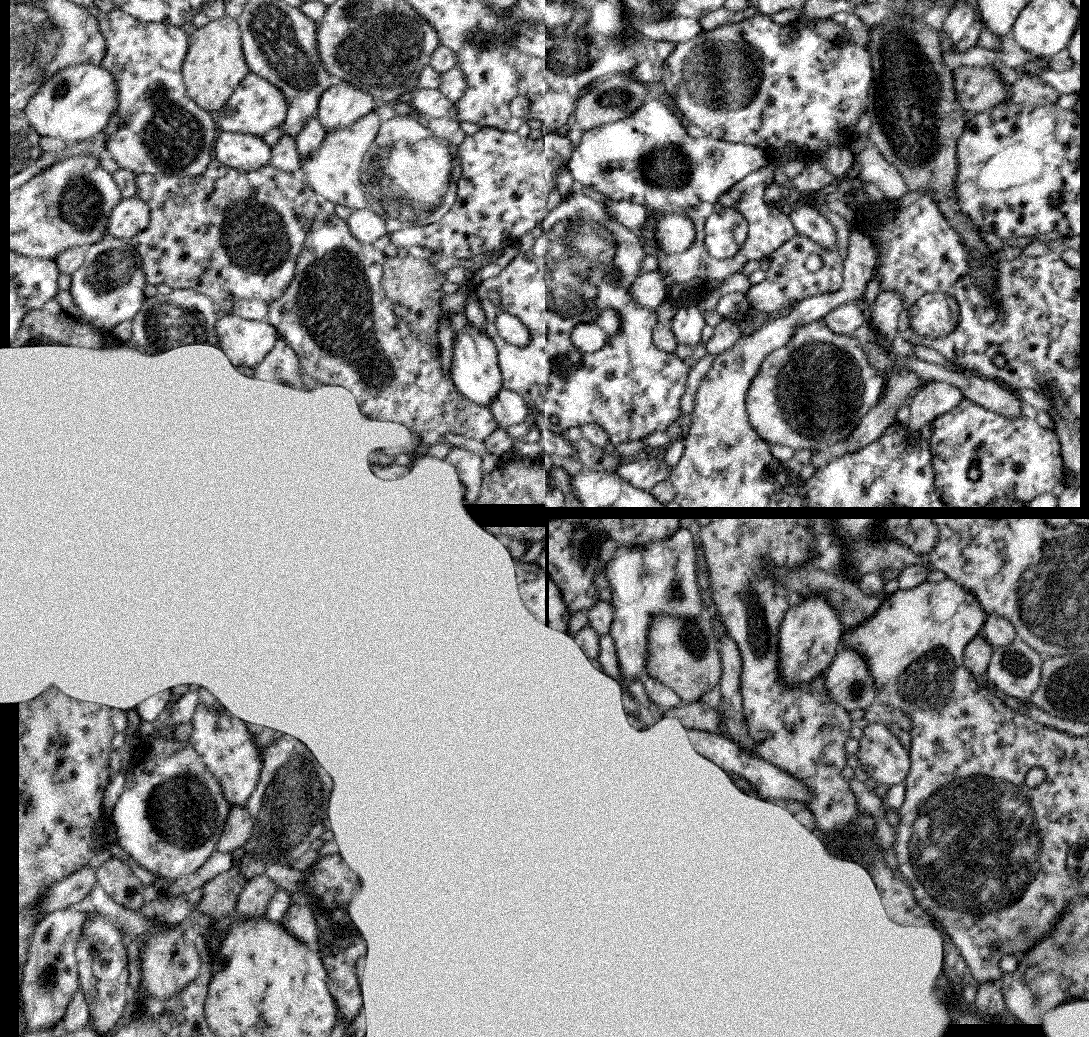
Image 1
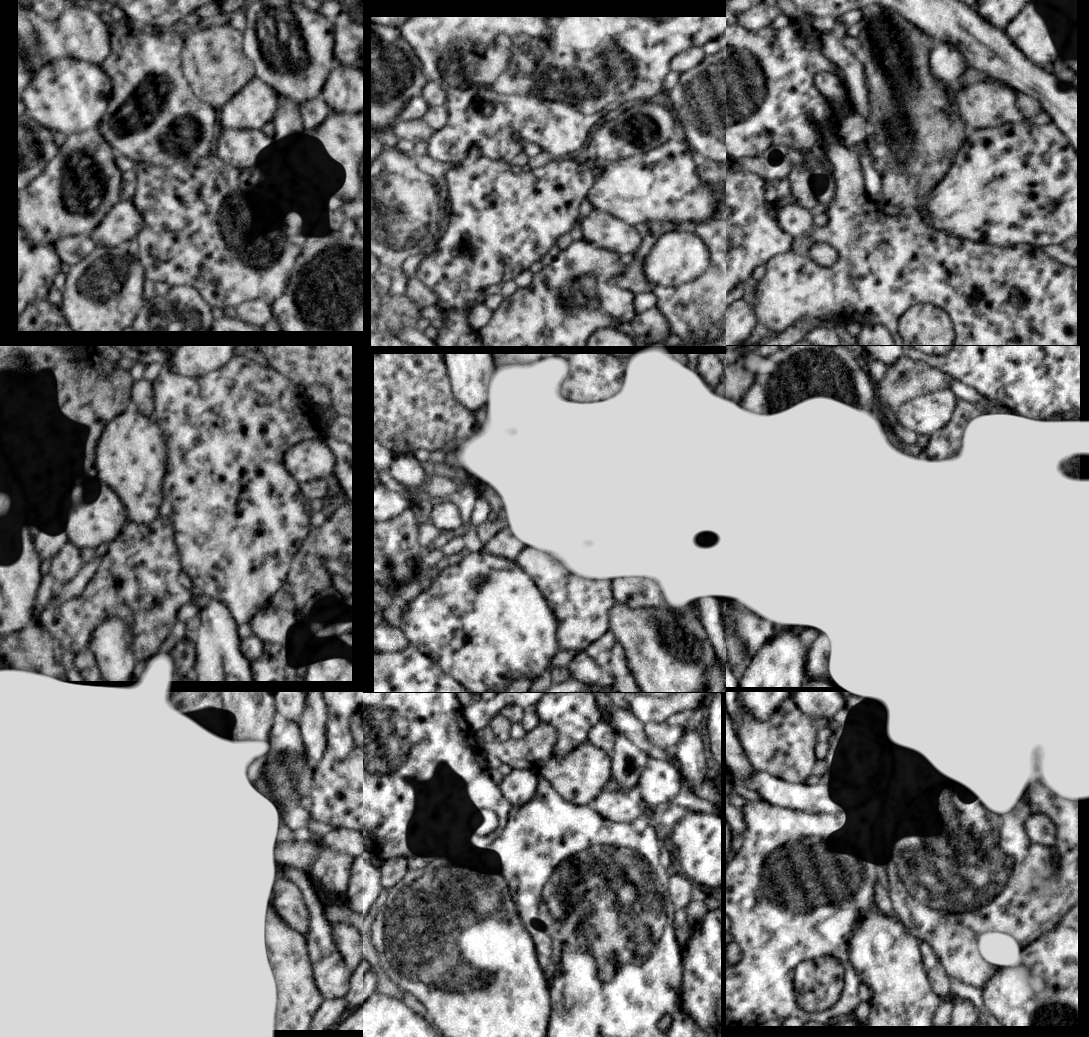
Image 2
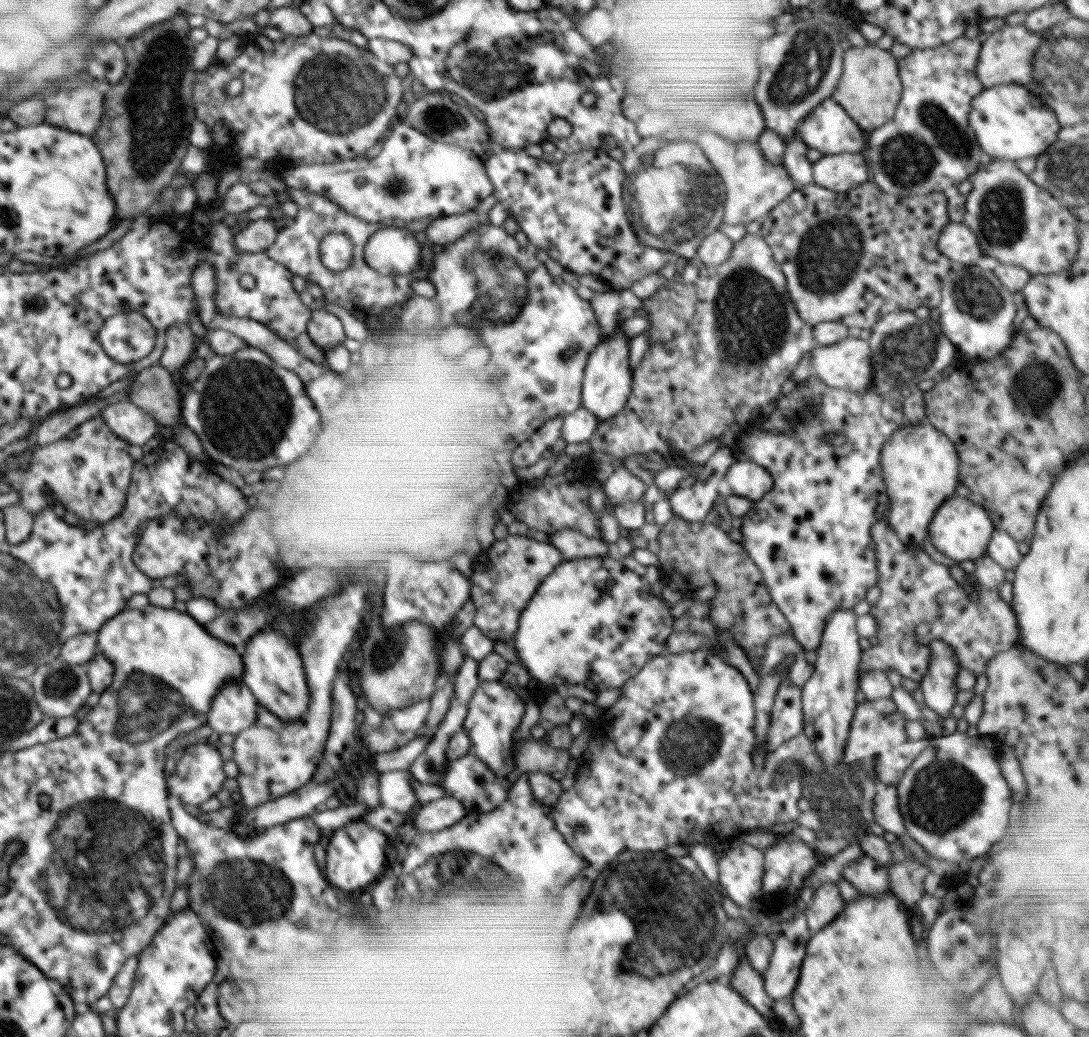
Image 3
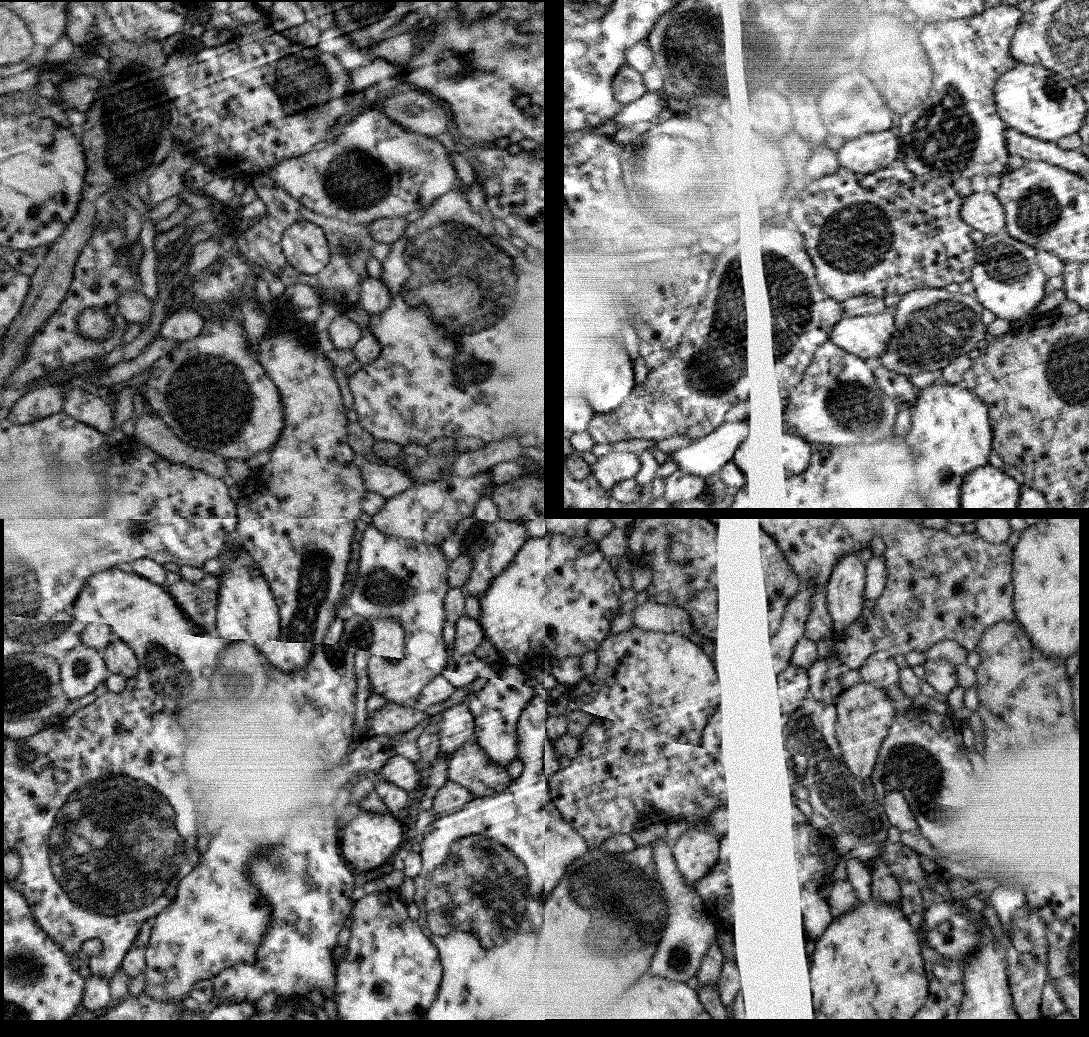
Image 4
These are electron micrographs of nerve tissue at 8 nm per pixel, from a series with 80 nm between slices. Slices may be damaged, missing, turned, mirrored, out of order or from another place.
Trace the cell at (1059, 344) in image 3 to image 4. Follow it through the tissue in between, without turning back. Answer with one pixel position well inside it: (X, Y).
(1057, 411)

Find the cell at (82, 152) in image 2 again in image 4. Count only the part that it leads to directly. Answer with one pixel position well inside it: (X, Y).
(1049, 208)

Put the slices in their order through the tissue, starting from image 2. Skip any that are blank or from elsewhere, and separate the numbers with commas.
2, 3, 1, 4

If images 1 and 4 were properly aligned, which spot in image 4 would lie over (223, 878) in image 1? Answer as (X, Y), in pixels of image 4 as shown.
(911, 854)

